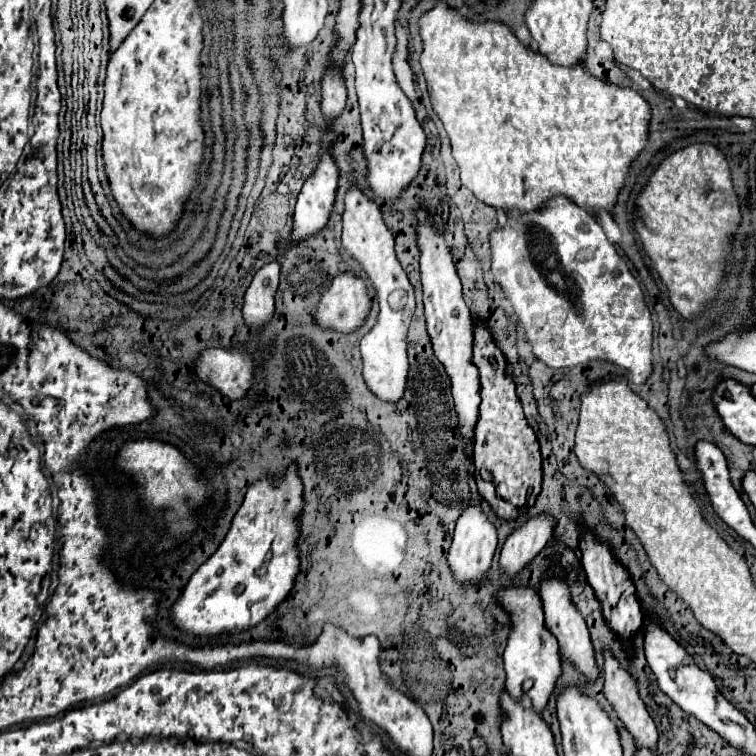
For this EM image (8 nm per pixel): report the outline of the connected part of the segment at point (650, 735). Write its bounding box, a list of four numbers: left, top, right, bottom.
[605,647,657,749]

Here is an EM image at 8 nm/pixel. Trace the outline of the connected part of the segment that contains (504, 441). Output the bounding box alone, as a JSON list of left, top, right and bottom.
[473,319,541,519]

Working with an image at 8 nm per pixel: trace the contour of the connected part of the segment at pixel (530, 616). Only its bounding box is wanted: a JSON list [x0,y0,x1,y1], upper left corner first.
[493,587,561,711]

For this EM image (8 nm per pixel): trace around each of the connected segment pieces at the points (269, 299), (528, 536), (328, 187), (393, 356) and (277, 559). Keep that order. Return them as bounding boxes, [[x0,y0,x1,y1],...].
[[243,263,279,325],[501,511,557,575],[295,155,339,237],[343,181,415,403],[171,467,303,635]]

